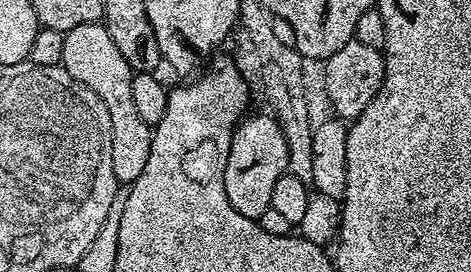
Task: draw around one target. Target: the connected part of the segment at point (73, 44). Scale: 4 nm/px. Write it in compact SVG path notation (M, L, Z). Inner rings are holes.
M104 23L75 26L66 32L60 67L65 68L75 82L87 86L87 90L91 90L91 94L107 106L107 115L111 118L111 166L115 169L118 185L132 186L135 178L143 174L147 157L151 155L153 128L143 122L138 113L131 94L135 73L131 66L127 66L127 58L123 58L123 53L115 47L115 41L111 39L111 34L107 34Z

